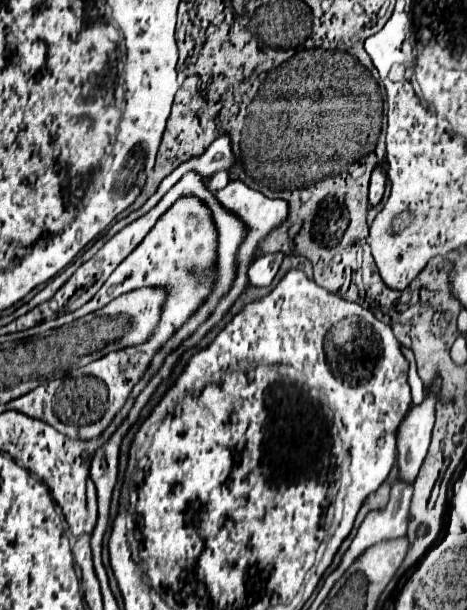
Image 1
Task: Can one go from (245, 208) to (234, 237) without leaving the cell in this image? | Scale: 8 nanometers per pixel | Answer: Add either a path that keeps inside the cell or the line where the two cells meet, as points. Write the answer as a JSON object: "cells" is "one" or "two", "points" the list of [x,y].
{"cells":"two","points":[[219,201],[226,208],[233,211],[233,213],[238,214],[249,228],[247,240],[238,250],[236,260],[237,278],[232,289]]}

